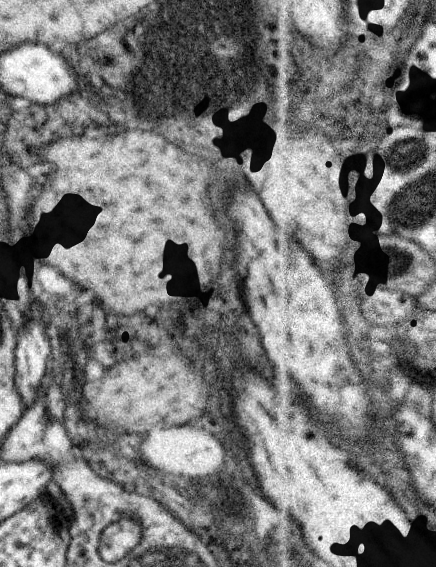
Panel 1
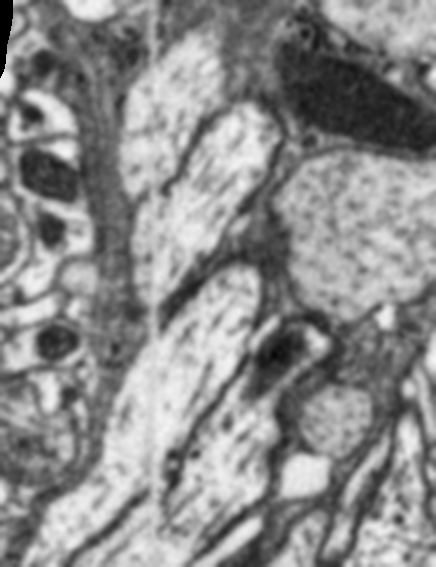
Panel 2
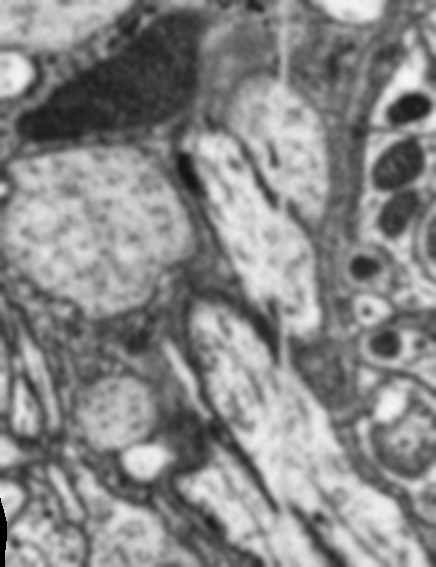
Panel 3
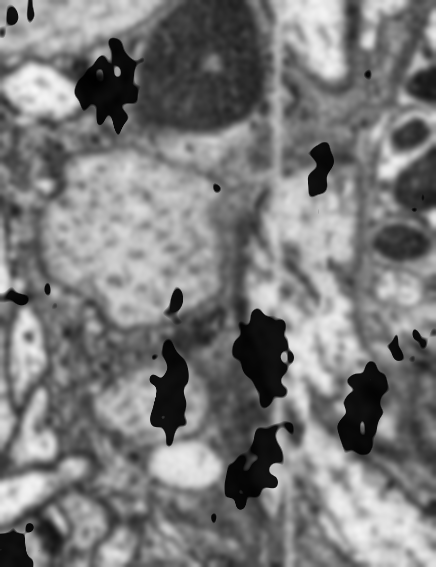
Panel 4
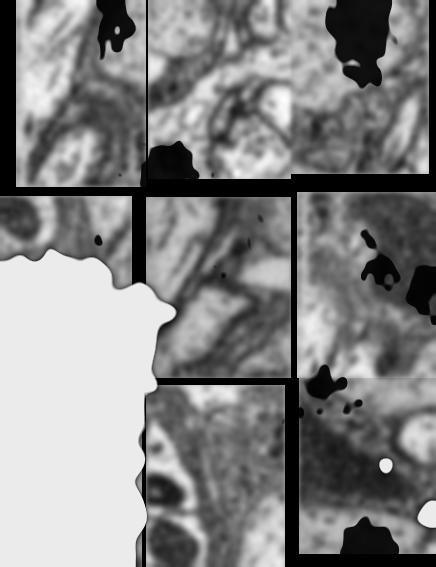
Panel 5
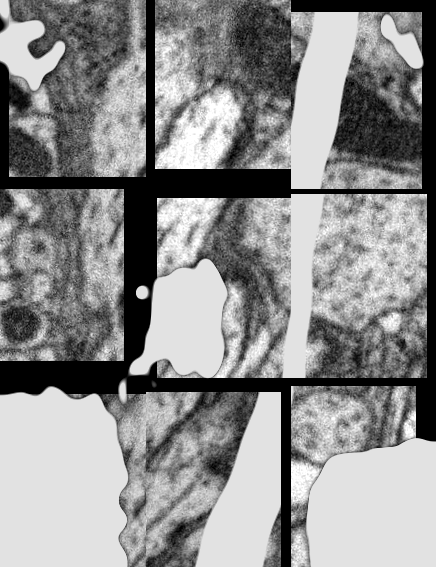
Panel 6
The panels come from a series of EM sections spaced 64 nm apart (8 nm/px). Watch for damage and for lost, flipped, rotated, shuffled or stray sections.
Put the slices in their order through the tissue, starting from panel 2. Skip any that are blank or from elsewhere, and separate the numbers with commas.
2, 6, 3, 5, 1, 4

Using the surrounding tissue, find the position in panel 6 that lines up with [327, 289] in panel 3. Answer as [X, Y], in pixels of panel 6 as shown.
[67, 268]

